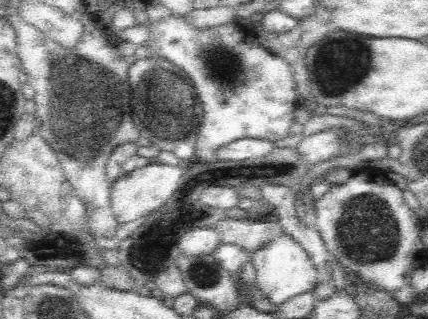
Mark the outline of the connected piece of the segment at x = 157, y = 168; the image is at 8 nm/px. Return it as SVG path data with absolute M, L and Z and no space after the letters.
M147 164L143 168L137 168L133 172L125 172L111 184L111 210L119 224L137 220L141 216L147 216L149 212L157 210L161 204L165 204L175 190L179 188L179 180L183 176L185 168L169 166L169 164Z

